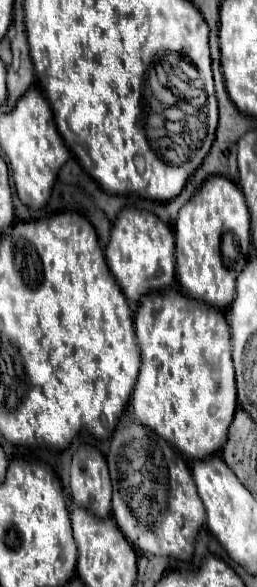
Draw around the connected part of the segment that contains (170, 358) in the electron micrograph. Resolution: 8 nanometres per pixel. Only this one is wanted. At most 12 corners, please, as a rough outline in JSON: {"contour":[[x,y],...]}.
{"contour":[[171,288],[135,314],[135,418],[191,460],[237,408],[223,314]]}

